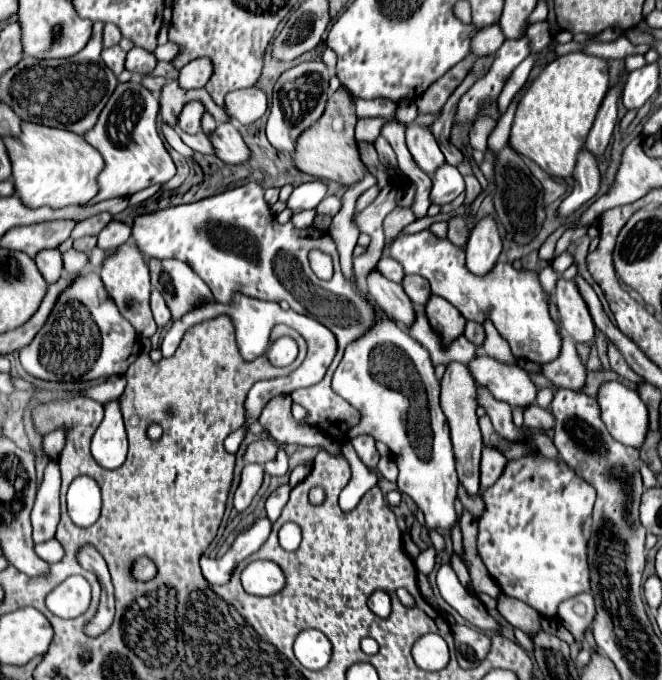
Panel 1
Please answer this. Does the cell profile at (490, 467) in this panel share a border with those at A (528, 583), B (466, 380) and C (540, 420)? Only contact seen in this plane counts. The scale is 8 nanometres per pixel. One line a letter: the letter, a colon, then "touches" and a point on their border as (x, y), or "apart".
A: touches (496, 479)
B: touches (479, 469)
C: apart

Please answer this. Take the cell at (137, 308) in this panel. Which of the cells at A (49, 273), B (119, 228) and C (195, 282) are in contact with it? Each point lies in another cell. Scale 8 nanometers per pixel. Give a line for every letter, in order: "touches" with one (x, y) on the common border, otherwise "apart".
A: apart
B: touches (121, 245)
C: touches (149, 273)

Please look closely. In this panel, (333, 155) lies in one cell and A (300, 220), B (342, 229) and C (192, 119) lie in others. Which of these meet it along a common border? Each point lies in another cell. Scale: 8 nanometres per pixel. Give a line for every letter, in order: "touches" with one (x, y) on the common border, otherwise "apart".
A: apart
B: touches (357, 182)
C: apart

